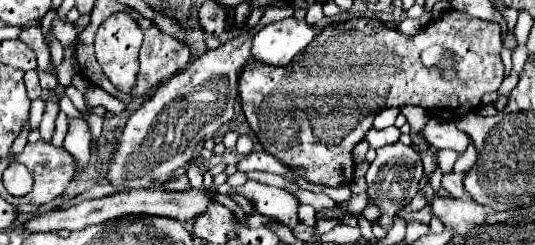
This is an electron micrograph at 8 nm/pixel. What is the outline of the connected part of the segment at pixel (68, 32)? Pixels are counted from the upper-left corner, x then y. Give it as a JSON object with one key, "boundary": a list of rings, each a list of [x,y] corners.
{"boundary":[[[55,16],[55,20],[51,22],[51,30],[49,30],[49,36],[57,38],[61,42],[61,46],[67,50],[69,46],[73,46],[75,38],[77,38],[77,28],[69,22],[65,22],[63,18]]]}

